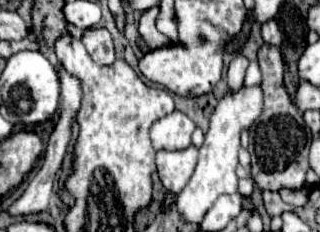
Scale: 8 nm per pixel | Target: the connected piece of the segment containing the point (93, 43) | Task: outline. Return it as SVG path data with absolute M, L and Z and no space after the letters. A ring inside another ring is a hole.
M91 29L85 33L83 43L93 57L97 65L111 65L115 61L115 51L113 51L113 39L107 29Z

